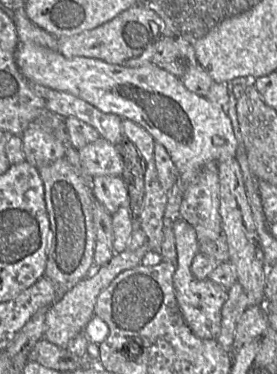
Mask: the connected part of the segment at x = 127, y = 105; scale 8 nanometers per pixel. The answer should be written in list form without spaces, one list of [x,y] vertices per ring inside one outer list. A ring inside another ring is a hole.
[[[19,42],[17,49],[16,49],[16,63],[21,73],[26,77],[26,79],[29,82],[34,82],[34,83],[37,83],[45,87],[49,87],[49,88],[61,91],[61,92],[70,93],[90,103],[91,105],[98,108],[100,111],[104,113],[116,114],[122,119],[129,119],[135,122],[136,124],[140,125],[141,127],[143,127],[146,131],[150,133],[154,141],[156,143],[161,144],[166,149],[168,154],[170,155],[176,167],[177,173],[178,173],[178,179],[176,183],[174,184],[174,186],[178,183],[178,181],[180,181],[183,184],[183,186],[186,186],[189,182],[193,180],[193,178],[198,173],[198,171],[200,171],[206,164],[210,162],[218,163],[220,159],[228,159],[231,157],[236,157],[237,155],[238,141],[233,132],[233,126],[232,126],[231,119],[227,111],[224,109],[224,107],[210,102],[205,96],[201,96],[201,95],[198,95],[196,93],[189,91],[184,86],[184,84],[181,82],[179,77],[167,72],[164,69],[161,69],[160,67],[153,64],[151,61],[140,67],[135,67],[135,68],[126,67],[122,65],[110,64],[110,63],[107,63],[103,60],[96,59],[96,58],[88,58],[88,57],[67,58],[59,51],[50,49],[48,47],[41,46],[37,43]]]

